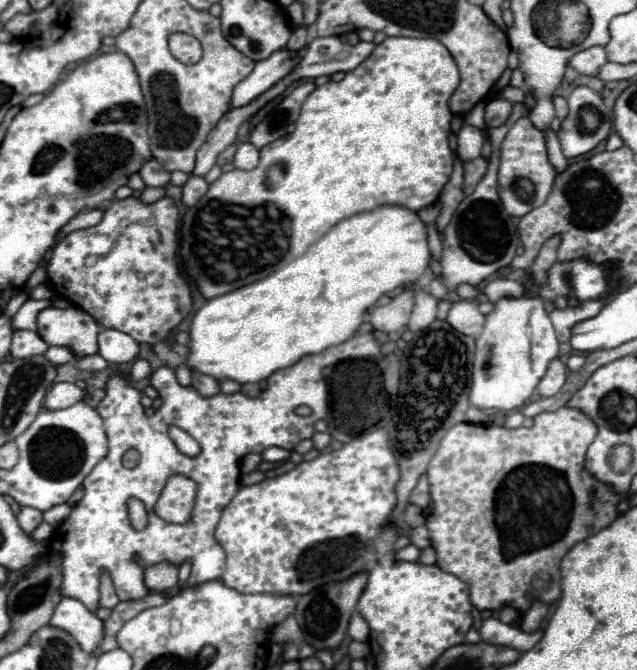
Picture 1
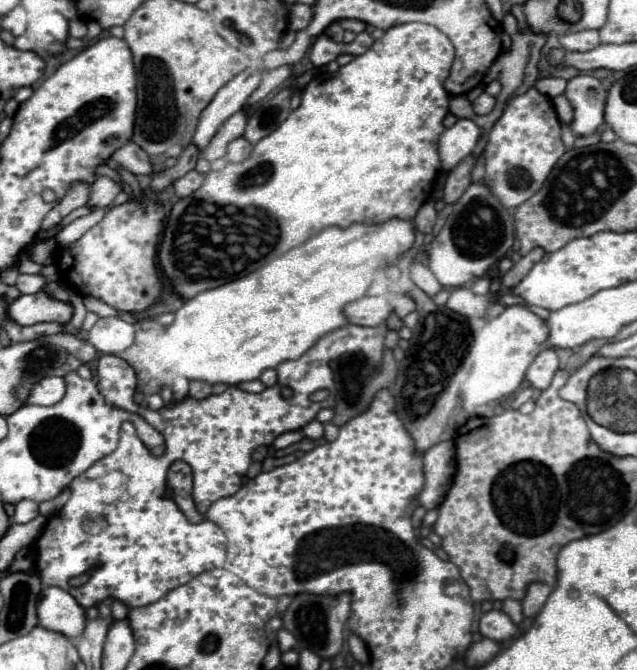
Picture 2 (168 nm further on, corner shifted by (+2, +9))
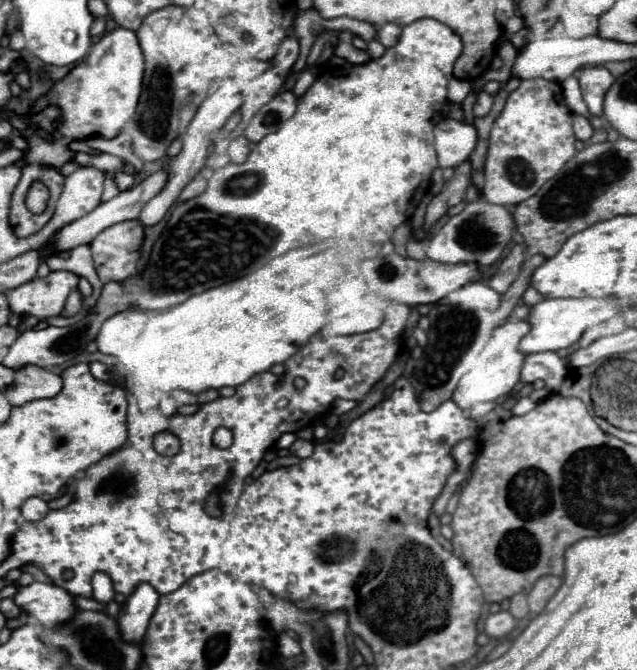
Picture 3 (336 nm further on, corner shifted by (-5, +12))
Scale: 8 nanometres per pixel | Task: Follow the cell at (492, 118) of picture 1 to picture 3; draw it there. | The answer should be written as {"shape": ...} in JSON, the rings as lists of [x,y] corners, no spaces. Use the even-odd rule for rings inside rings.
{"shape":[[[479,92],[477,94],[477,102],[475,102],[475,108],[473,108],[473,114],[479,118],[479,116],[487,116],[489,110],[493,106],[493,96],[487,94],[487,92]]]}

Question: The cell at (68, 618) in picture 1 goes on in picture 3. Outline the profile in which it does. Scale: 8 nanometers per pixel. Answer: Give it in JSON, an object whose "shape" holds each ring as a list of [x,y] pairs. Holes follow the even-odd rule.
{"shape":[[[31,582],[15,594],[15,604],[45,628],[55,628],[77,610],[69,592],[55,584]]]}

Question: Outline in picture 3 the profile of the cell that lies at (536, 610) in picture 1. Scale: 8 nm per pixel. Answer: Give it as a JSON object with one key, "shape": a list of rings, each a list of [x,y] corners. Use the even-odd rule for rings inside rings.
{"shape":[[[543,576],[541,580],[537,580],[533,590],[529,592],[529,610],[533,614],[539,614],[559,586],[561,586],[561,578],[557,576]]]}

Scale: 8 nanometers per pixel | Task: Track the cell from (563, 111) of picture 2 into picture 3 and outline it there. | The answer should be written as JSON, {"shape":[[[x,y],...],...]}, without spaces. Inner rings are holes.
{"shape":[[[575,116],[575,120],[573,120],[573,130],[575,130],[575,136],[579,138],[579,140],[589,140],[591,138],[591,134],[593,134],[593,126],[591,126],[591,122],[587,120],[587,118],[583,118],[583,116]]]}

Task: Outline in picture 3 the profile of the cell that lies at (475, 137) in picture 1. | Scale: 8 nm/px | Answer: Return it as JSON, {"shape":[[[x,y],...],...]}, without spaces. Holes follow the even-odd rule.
{"shape":[[[443,118],[435,126],[435,152],[441,168],[455,168],[469,158],[477,144],[477,130],[471,124]]]}

